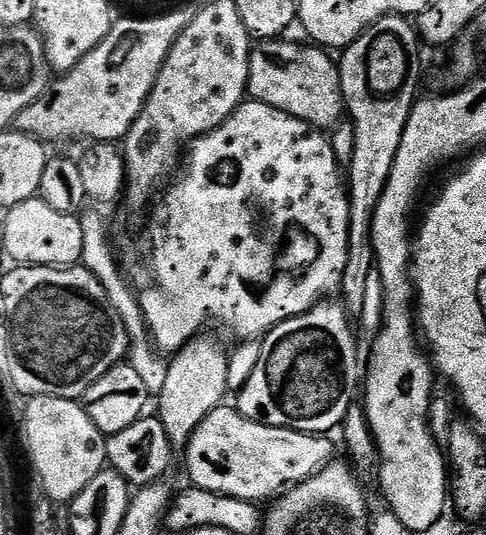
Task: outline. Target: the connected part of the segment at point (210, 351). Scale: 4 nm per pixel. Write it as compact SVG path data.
M198 337L190 341L182 351L172 356L167 369L167 381L163 385L163 393L156 396L156 414L161 420L163 429L167 429L167 437L174 448L183 449L189 439L199 429L199 425L217 407L226 402L225 395L230 394L227 385L227 365L230 352L224 351L213 339Z

